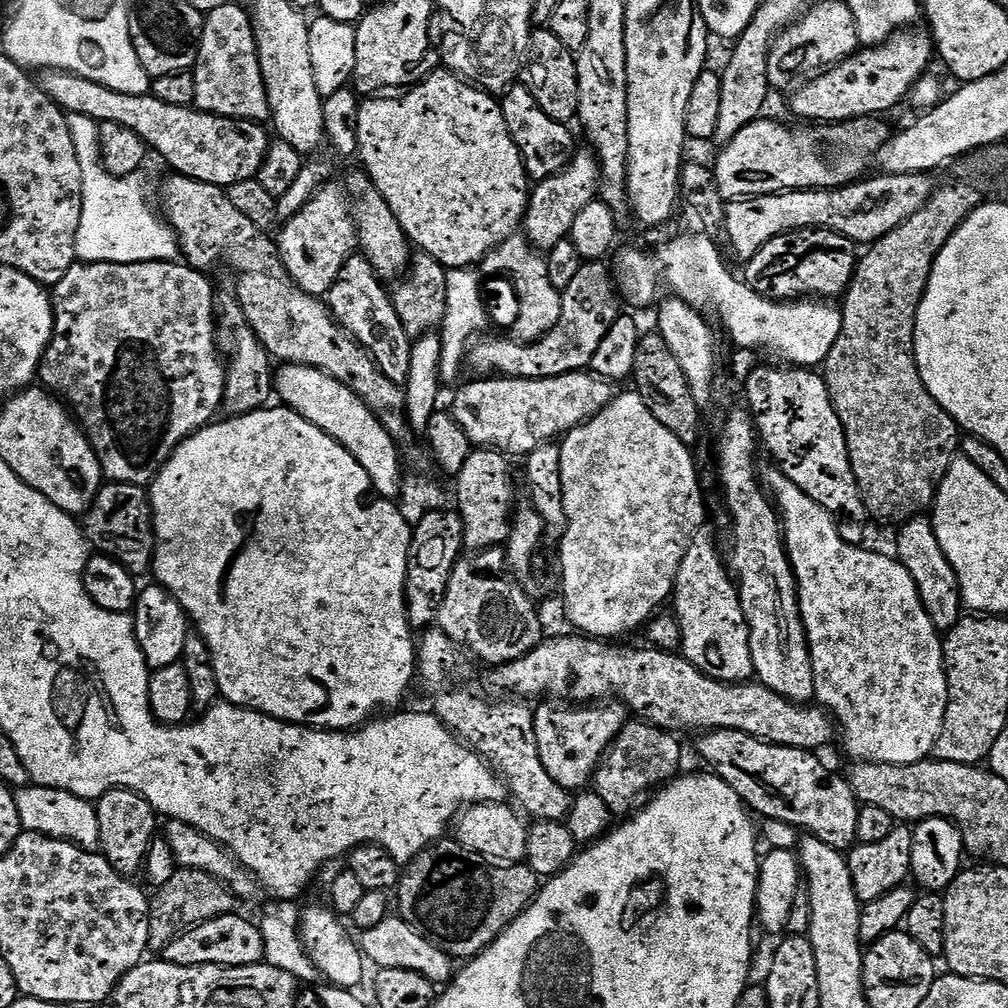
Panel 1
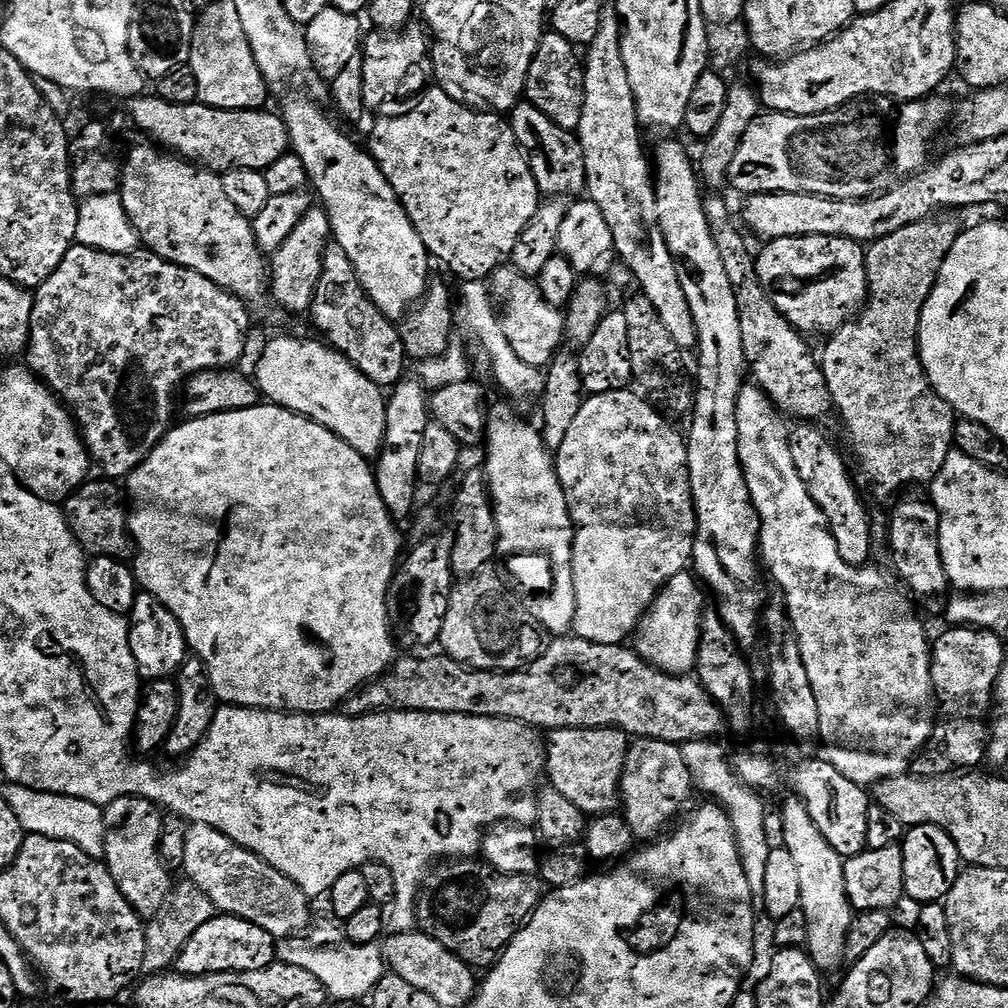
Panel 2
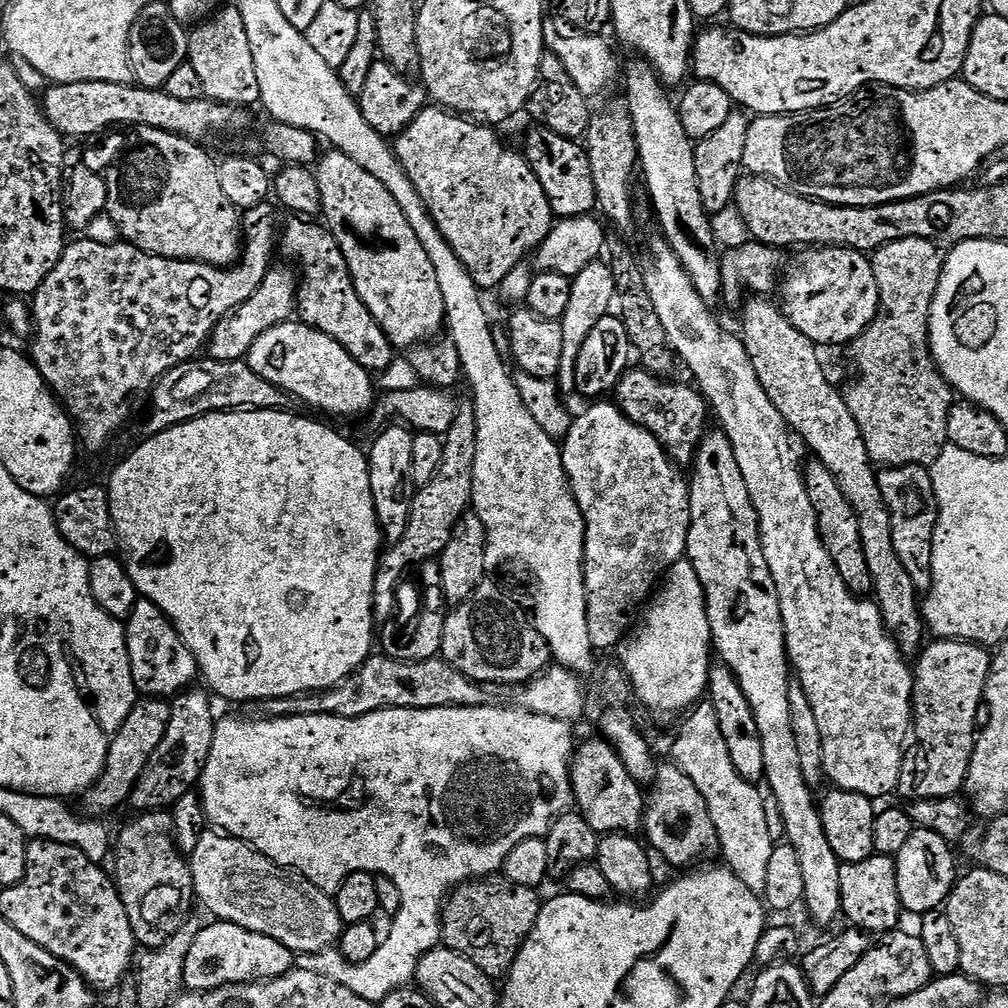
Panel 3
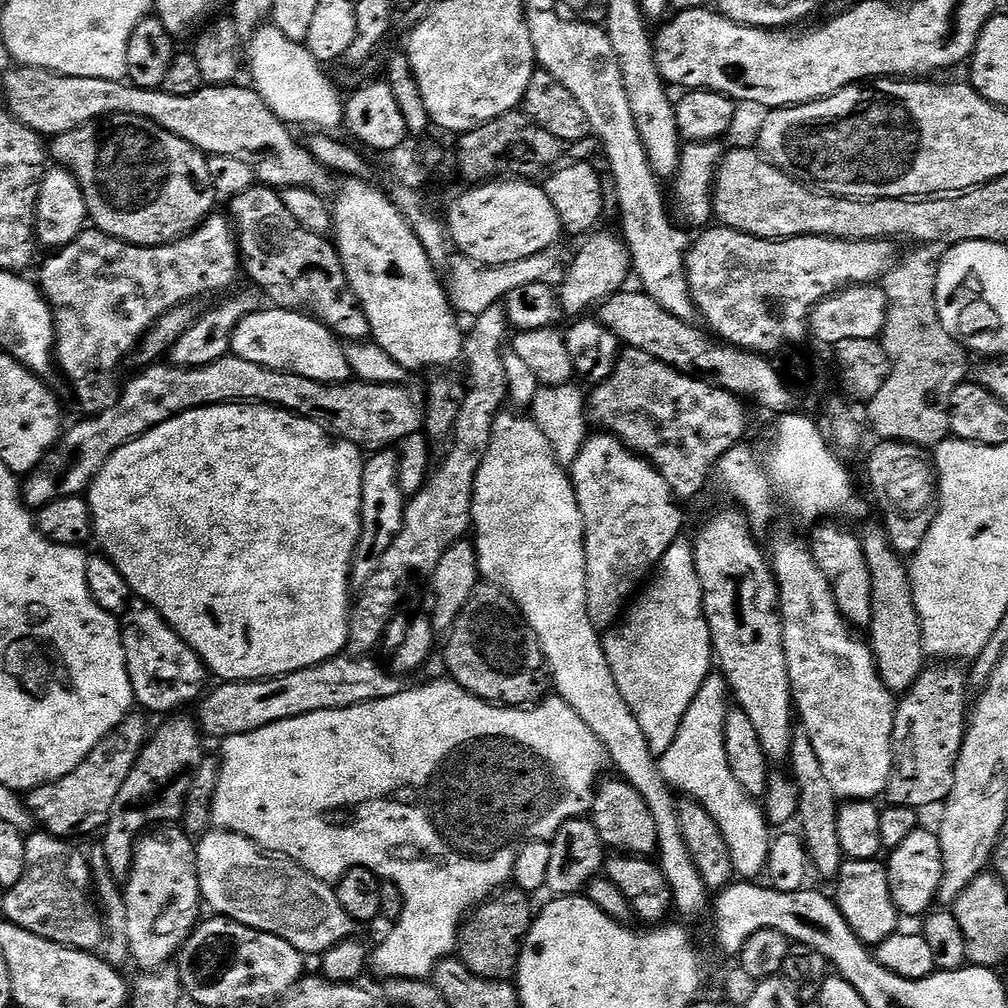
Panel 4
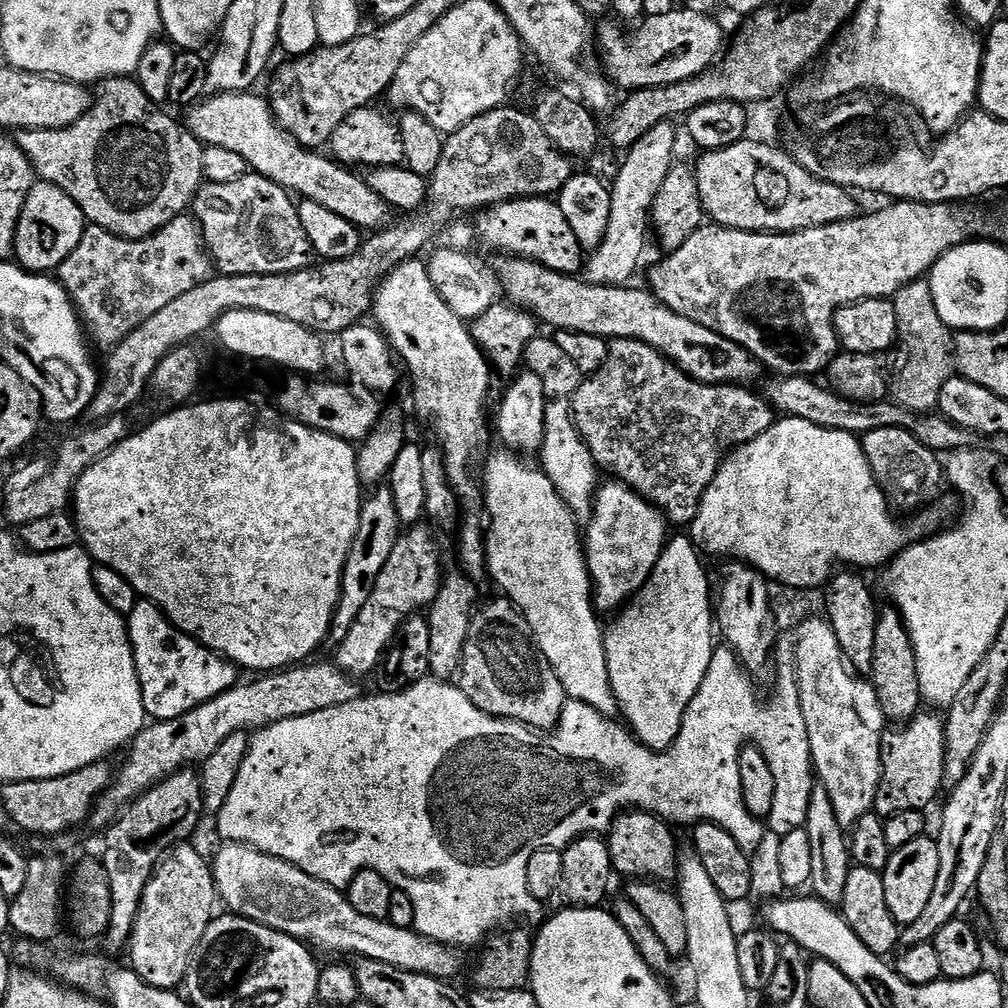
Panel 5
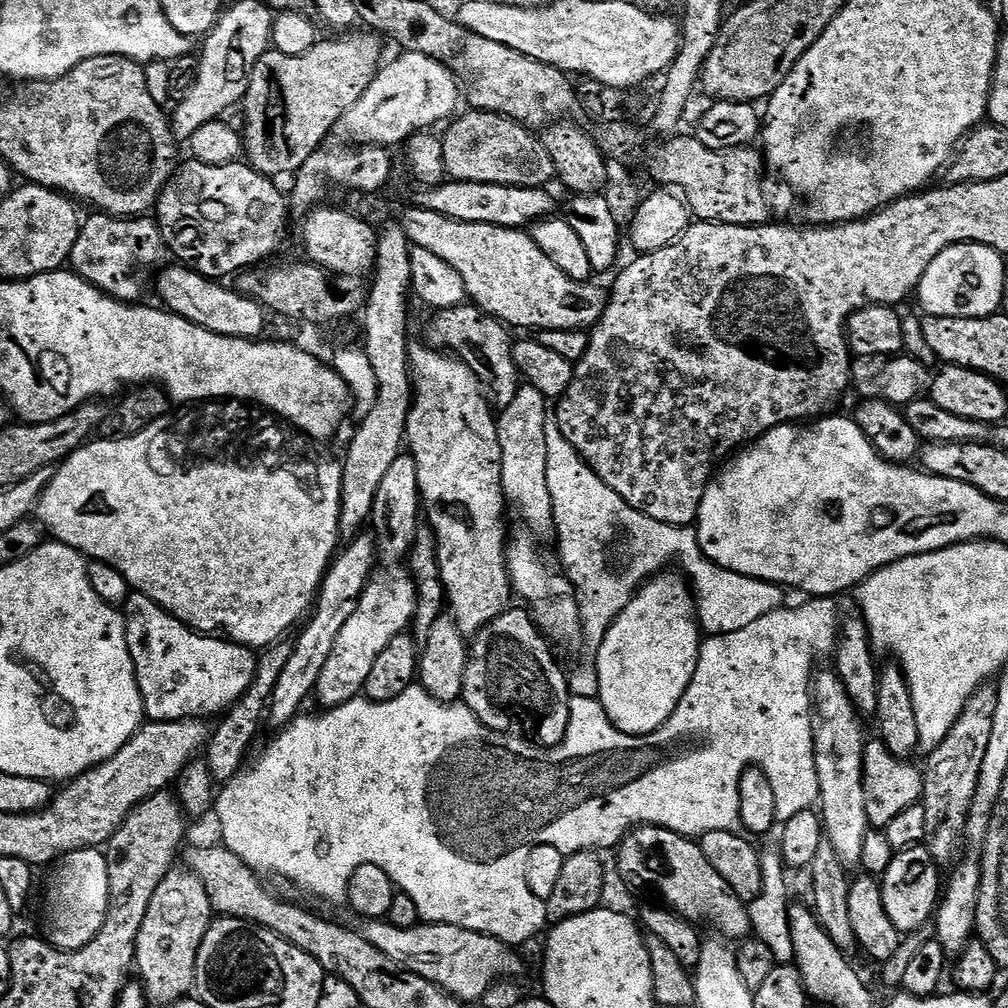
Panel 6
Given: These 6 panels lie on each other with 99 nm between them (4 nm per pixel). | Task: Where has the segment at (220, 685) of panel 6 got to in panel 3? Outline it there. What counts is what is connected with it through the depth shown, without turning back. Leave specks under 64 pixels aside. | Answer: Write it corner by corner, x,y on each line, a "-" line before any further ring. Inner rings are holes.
143,598
137,599
134,610
126,621
126,631
132,681
141,697
171,698
189,687
195,681
192,679
197,679
194,654
157,604

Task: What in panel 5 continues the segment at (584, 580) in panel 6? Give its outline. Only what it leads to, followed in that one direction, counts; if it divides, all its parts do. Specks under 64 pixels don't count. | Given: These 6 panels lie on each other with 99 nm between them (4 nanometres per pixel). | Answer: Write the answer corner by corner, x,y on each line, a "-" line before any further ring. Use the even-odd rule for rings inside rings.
549,399
546,406
544,437
538,453
538,464
544,469
550,482
554,482
558,494
566,502
566,506
572,511
573,516
577,518
591,517
598,487
598,479
596,480
598,465
576,428
572,417
572,406
568,400

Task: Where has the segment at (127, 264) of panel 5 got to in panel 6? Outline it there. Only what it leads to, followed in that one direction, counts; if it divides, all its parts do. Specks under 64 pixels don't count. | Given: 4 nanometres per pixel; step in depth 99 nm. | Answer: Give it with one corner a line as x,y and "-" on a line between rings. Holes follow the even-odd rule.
92,214
83,221
70,257
71,271
99,292
115,300
136,302
144,292
144,271
155,273
170,260
170,249
160,233
160,225
152,218
121,218
107,214
-
141,252
144,256
132,256
-
156,255
156,256
152,256
-
168,260
168,261
167,261
-
156,268
156,269
155,269

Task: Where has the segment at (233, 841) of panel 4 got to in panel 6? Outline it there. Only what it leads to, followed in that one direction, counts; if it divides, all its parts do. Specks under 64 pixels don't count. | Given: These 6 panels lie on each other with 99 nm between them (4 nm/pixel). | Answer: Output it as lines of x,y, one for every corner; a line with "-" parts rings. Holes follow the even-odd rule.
384,918
369,920
363,926
364,937
375,948
382,950
390,962
434,982
442,991
461,1002
483,1001
491,984
505,978
516,978
520,972
520,960
512,953
515,951
509,945
498,938
466,930
462,926
421,922
415,928
399,928

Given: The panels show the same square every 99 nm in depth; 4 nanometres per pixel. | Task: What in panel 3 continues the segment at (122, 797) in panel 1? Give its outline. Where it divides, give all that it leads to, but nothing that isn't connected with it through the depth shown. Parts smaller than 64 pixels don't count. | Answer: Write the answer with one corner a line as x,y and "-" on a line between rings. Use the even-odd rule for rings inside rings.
153,810
145,812
135,817
137,820
132,820
120,832
120,837
116,836
114,840
114,853
117,860
117,870
114,875
116,882
116,889
120,892
122,898
122,906
126,906
126,918
130,918
130,930
134,930
134,938
137,945
141,949
151,950
162,946
169,938
181,928
184,923
189,919
188,911
191,910
192,904
194,905
194,893
192,891
192,870
189,861
185,859
179,848
176,846
176,841
173,839
174,833
172,831
172,814
168,810

